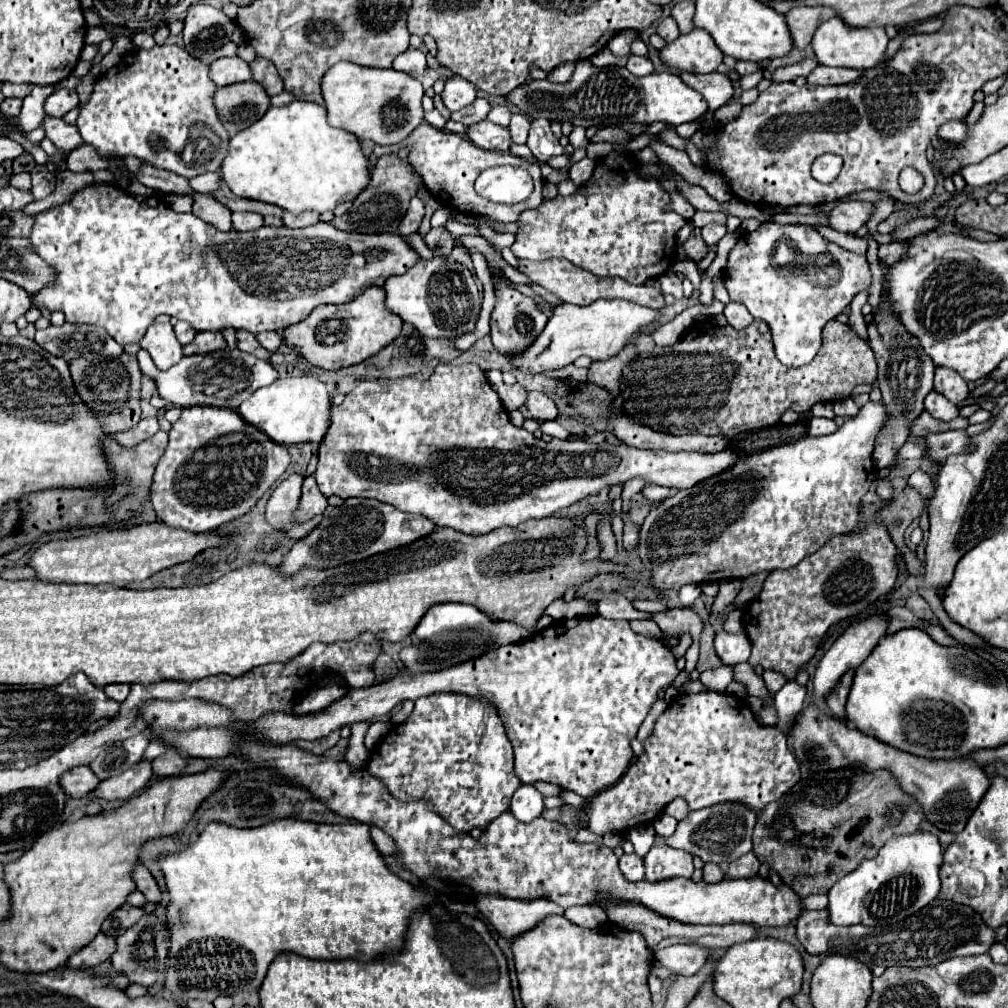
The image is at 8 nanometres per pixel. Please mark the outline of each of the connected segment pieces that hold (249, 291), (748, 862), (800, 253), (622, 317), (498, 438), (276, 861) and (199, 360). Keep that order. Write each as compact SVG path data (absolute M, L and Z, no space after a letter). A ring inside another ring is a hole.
M89 185L89 187L73 193L71 199L65 201L63 205L57 205L57 207L51 207L47 211L37 213L33 229L31 229L31 235L29 235L29 241L31 241L31 247L35 249L35 253L55 273L55 281L51 283L51 287L47 285L39 293L31 295L33 303L37 307L49 309L51 313L53 311L61 311L65 315L67 323L99 325L99 327L103 327L109 333L109 337L113 337L123 347L129 345L129 343L139 343L141 337L145 335L147 327L161 313L171 315L171 317L175 317L179 321L191 323L191 327L195 327L195 331L215 331L215 333L219 331L221 333L225 327L233 327L235 331L247 329L253 335L257 335L261 331L279 331L279 329L285 329L285 327L297 323L299 319L305 319L317 305L323 305L323 303L333 303L333 305L347 303L347 301L355 299L369 285L383 285L387 281L387 277L391 277L391 275L403 275L405 269L413 267L415 261L419 261L419 253L401 235L393 235L393 233L381 233L381 235L345 233L345 231L335 229L331 223L323 223L323 221L319 221L317 225L311 225L311 227L303 227L303 229L261 227L261 229L249 231L249 233L239 233L239 231L227 231L227 233L223 233L223 231L217 231L213 225L201 221L193 213L177 213L177 211L173 211L171 207L167 207L163 203L161 197L153 197L153 205L141 203L141 201L137 201L131 195L127 195L123 189L119 189L115 185L107 185L107 189L101 187L101 185Z
M749 851L747 855L735 859L733 863L729 863L729 869L725 873L727 879L743 879L743 877L753 877L759 871L759 861L755 857L753 851Z
M763 223L757 231L737 239L737 245L729 253L725 269L725 287L731 301L743 303L755 319L765 321L771 327L777 359L787 367L801 367L813 361L821 349L821 329L829 319L835 319L851 299L867 289L871 283L871 271L865 255L847 251L819 235L811 225L779 225Z
M599 299L587 307L563 303L553 309L553 315L549 317L543 333L521 357L513 359L513 365L523 369L525 373L543 373L571 365L577 357L583 355L591 357L593 361L605 361L609 357L615 357L635 337L635 333L645 331L655 321L659 321L659 317L661 311L623 299Z
M463 363L463 365L439 365L435 369L435 373L427 379L427 381L419 381L419 379L399 379L387 385L381 383L373 383L373 381L361 381L351 393L345 395L345 401L341 405L333 405L331 407L331 425L327 429L327 435L323 437L321 445L319 445L319 465L315 471L317 477L317 485L321 489L323 495L337 495L341 499L349 499L349 497L371 497L371 499L379 499L385 501L389 505L395 505L397 509L403 509L405 513L419 513L427 519L431 519L437 527L453 527L459 529L463 533L489 533L493 529L499 527L517 527L519 523L527 521L527 519L545 519L555 515L557 511L589 497L589 495L597 495L603 487L611 487L611 485L623 485L631 479L643 479L645 483L653 483L653 485L665 485L665 487L673 487L673 489L687 489L691 485L695 485L697 481L703 481L707 477L713 477L713 473L721 473L723 469L729 469L733 463L737 463L737 459L741 455L737 455L731 449L719 451L719 453L669 453L669 451L651 451L651 449L635 449L635 447L627 447L627 445L609 445L609 443L601 443L601 445L593 445L587 441L563 441L563 439L551 439L549 443L545 443L543 439L537 439L533 433L525 431L523 427L515 427L509 421L509 415L505 411L505 419L503 419L503 405L499 395L491 389L485 371L475 365L475 363Z
M271 821L261 825L259 829L237 829L227 823L207 823L203 833L199 833L195 843L177 851L177 853L163 853L157 857L157 865L165 875L165 885L169 891L169 903L165 907L167 927L173 933L169 937L169 957L167 957L167 971L165 971L165 985L157 993L163 999L175 1001L179 1007L185 1007L187 999L207 999L215 1001L219 995L241 995L253 989L259 989L269 963L281 951L293 951L297 955L309 959L357 959L357 961L371 961L381 953L393 953L403 945L403 935L409 923L409 917L415 909L425 907L435 899L435 893L417 891L407 881L395 877L383 863L379 851L373 847L369 839L369 827L363 823L341 823L341 825L327 825L327 823L309 823L309 821Z
M141 349L137 353L139 367L145 375L155 379L159 395L177 407L193 407L193 405L209 405L209 407L227 407L235 411L247 397L251 397L257 389L271 385L277 379L277 371L271 363L257 359L239 349L221 349L209 355L191 355L183 357L177 365L167 371L159 371L151 357Z

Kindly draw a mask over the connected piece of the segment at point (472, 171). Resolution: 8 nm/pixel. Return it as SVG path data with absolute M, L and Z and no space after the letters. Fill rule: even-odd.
M421 123L405 141L403 147L409 149L409 163L413 165L413 169L421 175L421 179L425 179L425 187L431 191L431 195L445 207L465 213L465 215L489 215L497 221L503 223L511 223L517 221L523 209L535 209L543 203L543 195L541 195L541 187L543 187L543 177L541 177L541 169L537 163L529 163L523 161L521 157L515 157L513 153L493 153L493 151L485 151L479 149L477 145L473 145L467 137L457 135L457 133L449 133L449 131L441 131L431 127L429 123ZM495 165L515 165L515 167L523 167L531 173L533 181L535 181L535 197L529 197L527 201L523 201L521 205L511 205L511 207L501 207L501 205L493 205L491 201L479 197L473 189L473 183L477 179L479 173L483 173L483 169L495 167Z

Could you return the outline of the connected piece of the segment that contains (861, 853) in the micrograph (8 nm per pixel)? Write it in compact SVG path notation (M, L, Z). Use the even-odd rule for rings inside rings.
M843 767L835 771L809 771L801 777L793 789L789 789L779 801L773 801L757 817L753 831L753 851L759 861L769 869L775 869L785 885L793 887L797 895L827 893L839 877L853 871L863 859L875 857L879 847L893 835L913 833L923 819L923 807L901 789L893 773L887 769L863 771L861 767Z

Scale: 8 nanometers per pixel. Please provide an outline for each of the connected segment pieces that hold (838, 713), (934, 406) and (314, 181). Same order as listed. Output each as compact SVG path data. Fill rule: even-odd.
M847 671L845 677L835 687L835 691L827 697L827 705L831 709L831 715L837 719L845 719L845 705L847 705L851 685L853 685L853 671Z
M931 391L927 397L925 397L925 411L929 415L933 415L935 419L939 421L951 421L959 415L959 407L953 405L951 401L947 401L941 393L937 391Z
M291 101L283 107L269 107L263 119L239 131L229 139L229 151L221 165L221 179L237 197L257 199L263 203L279 205L285 211L333 211L339 203L355 199L369 185L367 157L361 151L359 139L343 129L327 123L325 107L311 101Z

